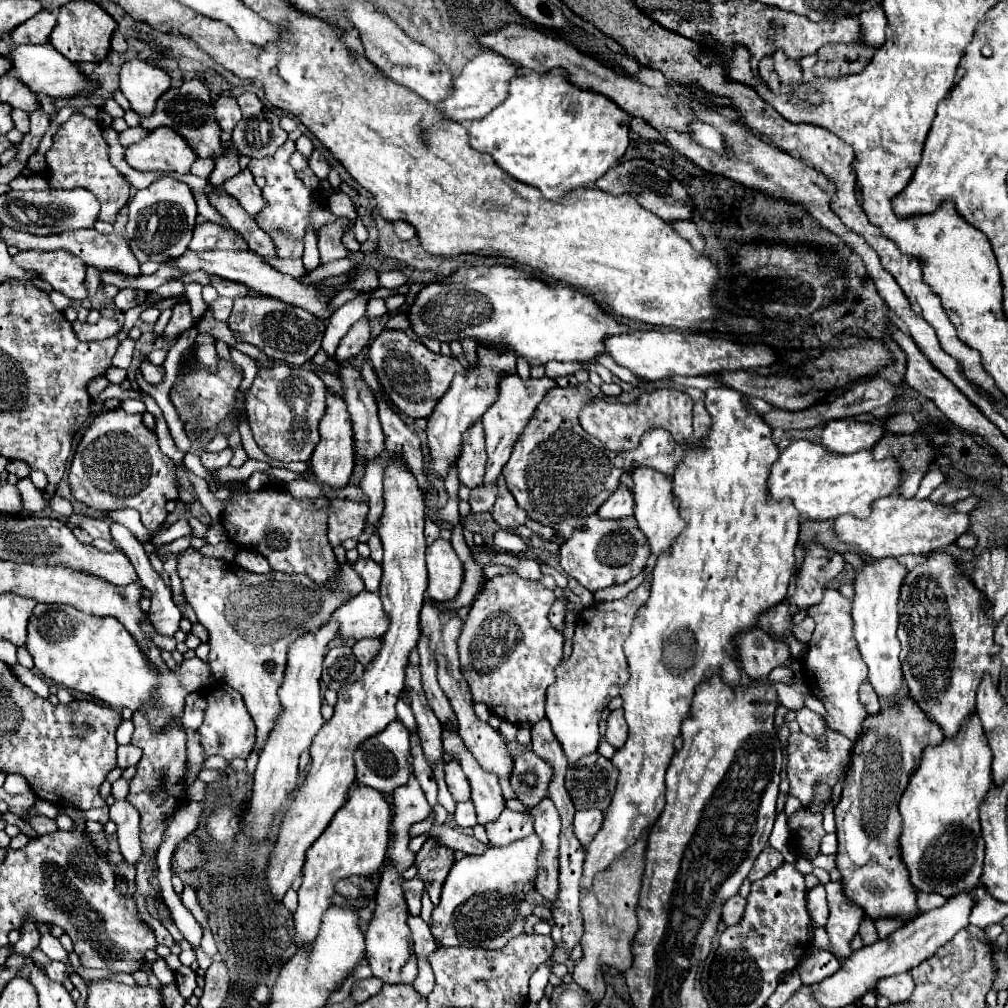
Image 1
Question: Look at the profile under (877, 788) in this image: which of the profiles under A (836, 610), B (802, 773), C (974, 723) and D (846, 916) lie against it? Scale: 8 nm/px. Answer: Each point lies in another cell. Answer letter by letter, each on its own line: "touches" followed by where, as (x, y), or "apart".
A: touches (861, 729)
B: touches (851, 751)
C: touches (901, 815)
D: touches (851, 899)

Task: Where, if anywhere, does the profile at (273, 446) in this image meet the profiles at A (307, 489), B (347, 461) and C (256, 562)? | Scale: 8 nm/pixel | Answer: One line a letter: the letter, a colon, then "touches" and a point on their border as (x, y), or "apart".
A: apart
B: touches (318, 427)
C: apart

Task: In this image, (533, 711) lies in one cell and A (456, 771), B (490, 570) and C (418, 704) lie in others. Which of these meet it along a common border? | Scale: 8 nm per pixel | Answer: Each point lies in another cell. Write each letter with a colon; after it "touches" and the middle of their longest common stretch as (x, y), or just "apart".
A: apart
B: touches (500, 574)
C: apart

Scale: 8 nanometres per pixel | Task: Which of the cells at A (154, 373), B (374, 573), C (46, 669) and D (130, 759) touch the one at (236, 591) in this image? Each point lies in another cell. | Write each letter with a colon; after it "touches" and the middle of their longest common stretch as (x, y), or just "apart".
A: apart
B: touches (358, 575)
C: touches (210, 671)
D: apart

